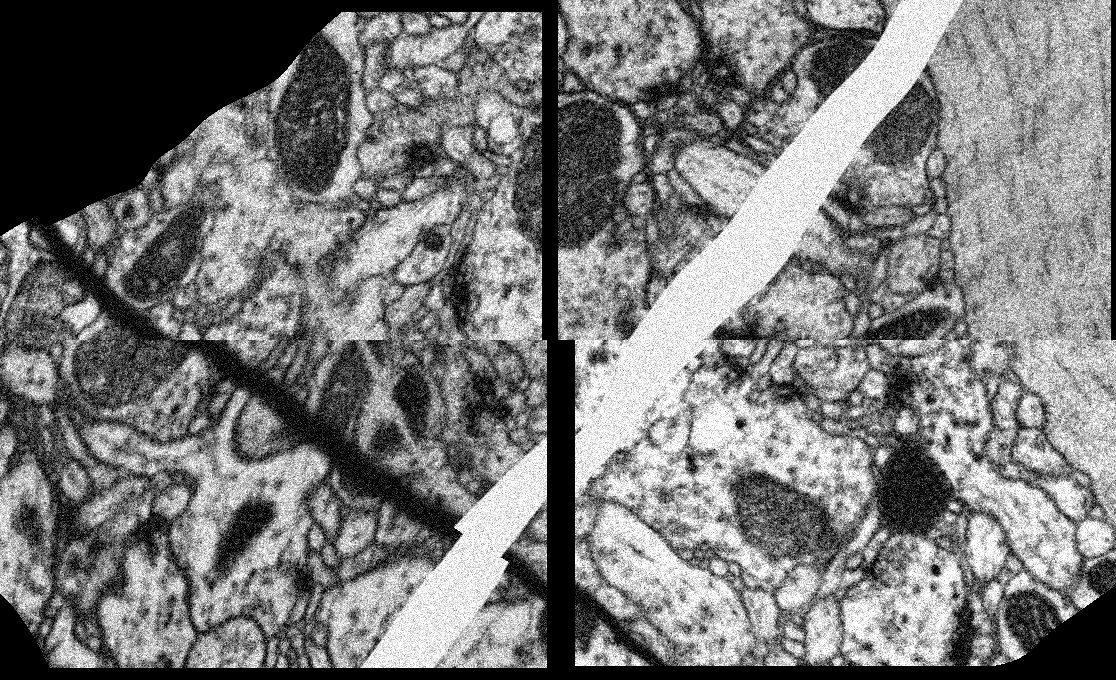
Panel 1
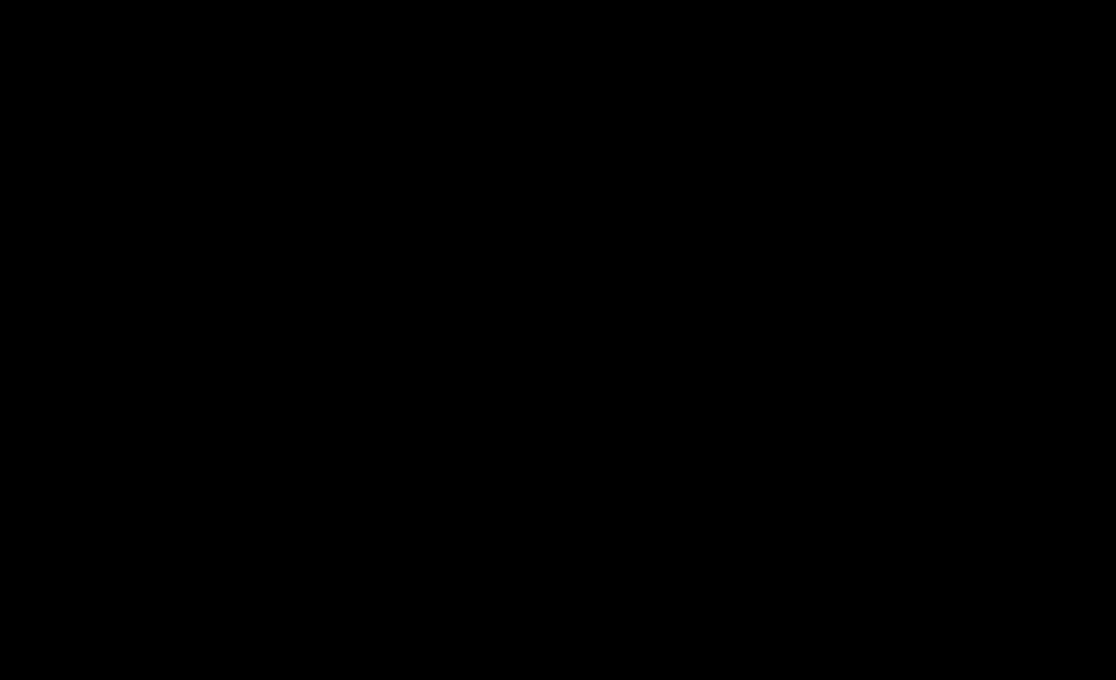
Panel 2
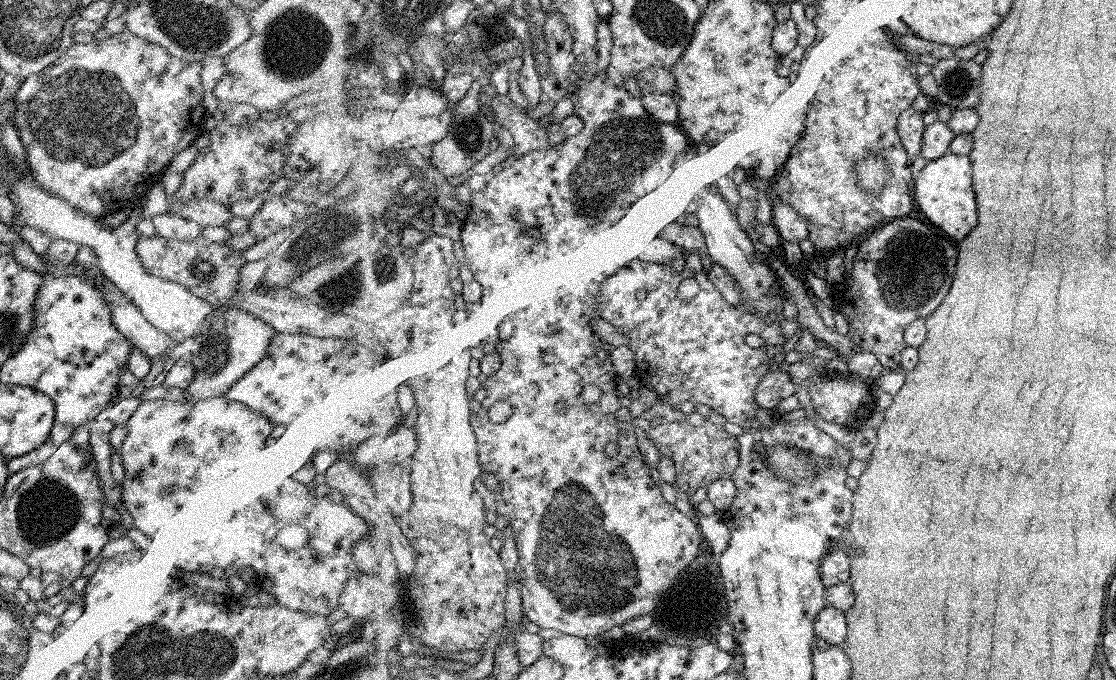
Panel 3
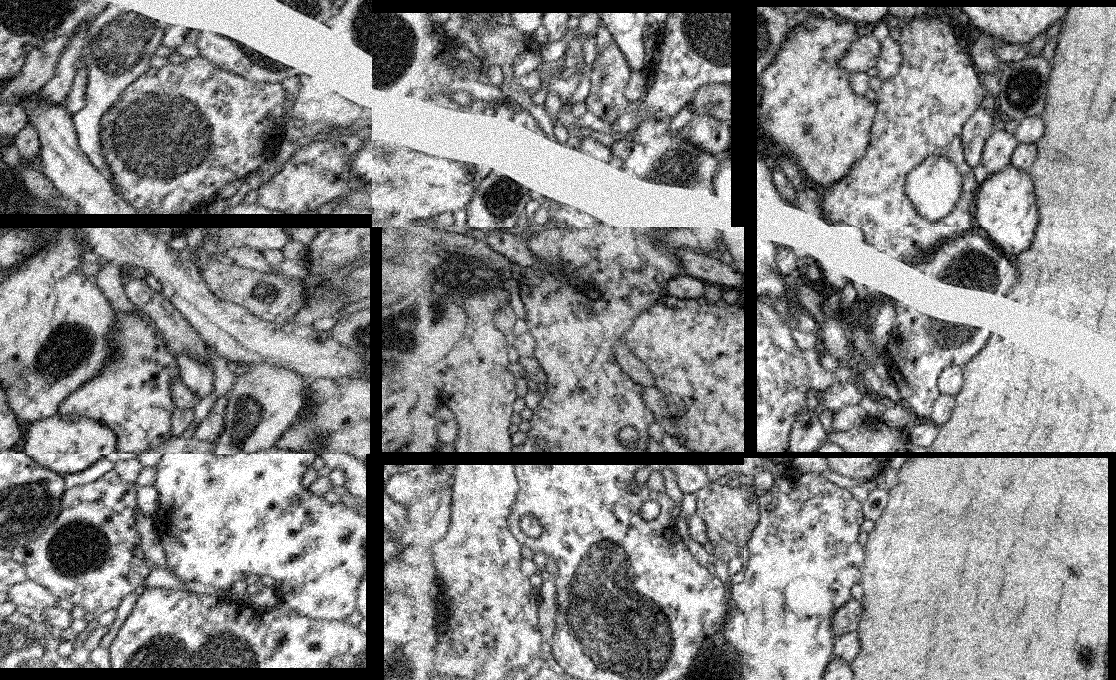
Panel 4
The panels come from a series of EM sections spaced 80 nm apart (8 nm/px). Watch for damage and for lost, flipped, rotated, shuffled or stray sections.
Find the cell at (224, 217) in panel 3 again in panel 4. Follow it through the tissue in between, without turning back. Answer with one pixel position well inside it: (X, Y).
(241, 233)

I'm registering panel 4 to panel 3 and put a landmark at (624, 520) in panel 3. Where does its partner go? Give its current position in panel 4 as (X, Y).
(660, 583)

